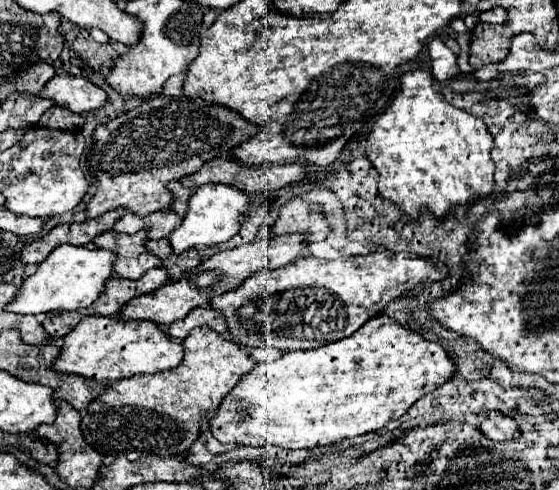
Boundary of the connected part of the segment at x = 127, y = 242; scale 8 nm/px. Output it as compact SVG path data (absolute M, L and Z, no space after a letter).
M140 230L136 234L118 234L118 232L104 232L94 238L96 248L112 250L116 254L114 274L120 278L140 278L150 268L158 268L160 260L146 252L144 248L146 232Z

